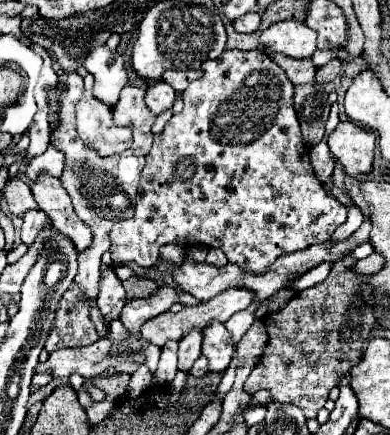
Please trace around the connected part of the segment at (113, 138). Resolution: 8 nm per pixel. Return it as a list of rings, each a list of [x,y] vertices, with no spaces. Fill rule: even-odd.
[[[92,77],[84,79],[86,89],[76,103],[76,129],[90,149],[98,149],[100,157],[116,155],[132,147],[132,129],[114,125],[112,111],[92,95]]]

